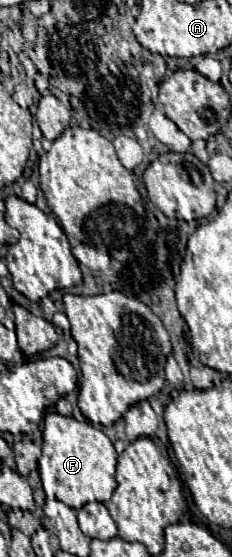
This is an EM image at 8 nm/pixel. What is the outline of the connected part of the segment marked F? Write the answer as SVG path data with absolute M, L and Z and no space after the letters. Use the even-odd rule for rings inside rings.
M49 412L43 428L43 456L39 458L39 474L47 498L55 498L73 510L87 502L107 502L115 492L117 452L113 442L97 428L75 418Z

